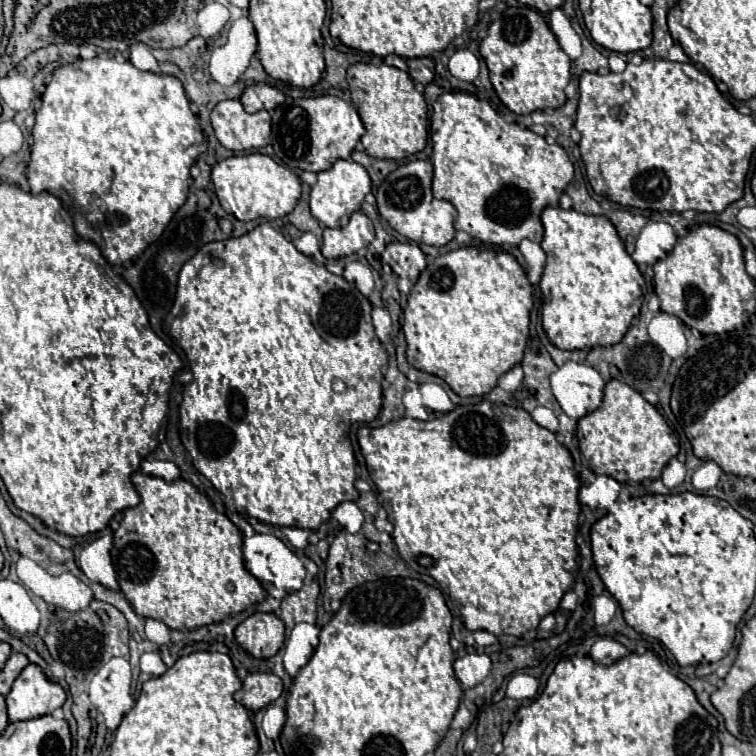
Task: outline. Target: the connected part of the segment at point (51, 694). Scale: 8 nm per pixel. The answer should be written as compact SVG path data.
M29 662L5 696L9 720L29 720L29 716L51 714L63 706L65 698L63 686L51 680L39 664Z

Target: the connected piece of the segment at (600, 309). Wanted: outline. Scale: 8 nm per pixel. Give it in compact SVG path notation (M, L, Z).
M545 208L541 214L545 228L541 248L547 254L547 266L541 276L541 292L545 296L543 306L543 330L549 342L561 350L583 350L593 346L613 346L623 340L631 326L631 320L639 314L643 298L643 276L637 264L627 254L613 224L605 216L587 216L577 210Z

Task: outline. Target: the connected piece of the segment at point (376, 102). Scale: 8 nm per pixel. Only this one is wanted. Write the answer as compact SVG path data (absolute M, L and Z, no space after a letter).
M353 64L347 70L347 84L351 92L351 102L357 106L357 112L367 128L361 144L367 154L379 160L403 160L411 154L417 154L427 144L427 104L423 96L415 90L413 80L407 72L381 64Z

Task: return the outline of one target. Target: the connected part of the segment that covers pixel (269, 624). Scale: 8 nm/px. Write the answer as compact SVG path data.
M255 612L235 628L235 638L255 658L271 658L285 642L285 624L275 614Z

